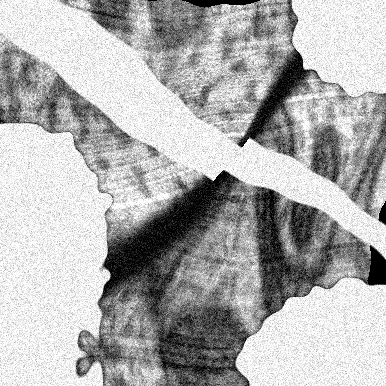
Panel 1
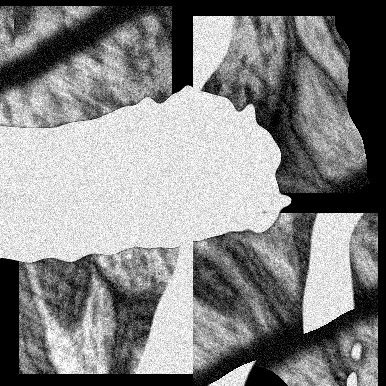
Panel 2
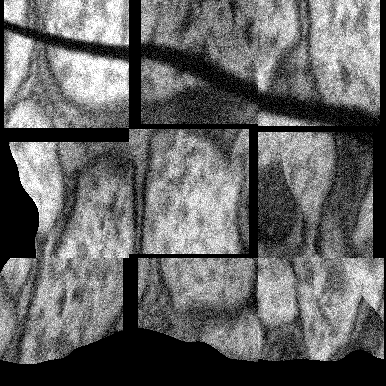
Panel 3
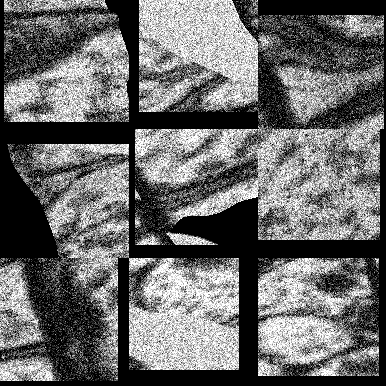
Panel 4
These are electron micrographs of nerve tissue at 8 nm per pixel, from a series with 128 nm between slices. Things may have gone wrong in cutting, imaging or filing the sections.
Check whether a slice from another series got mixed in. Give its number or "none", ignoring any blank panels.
none

